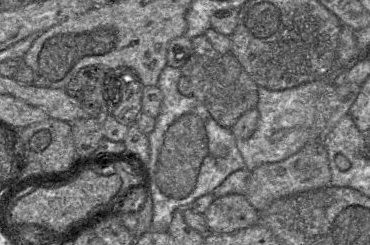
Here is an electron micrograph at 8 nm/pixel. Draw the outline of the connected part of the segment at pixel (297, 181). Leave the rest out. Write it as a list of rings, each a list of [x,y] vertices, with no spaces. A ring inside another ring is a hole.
[[[310,141],[290,157],[279,162],[261,164],[252,170],[245,196],[258,211],[262,211],[280,198],[326,187],[330,181],[331,171],[324,143]]]

